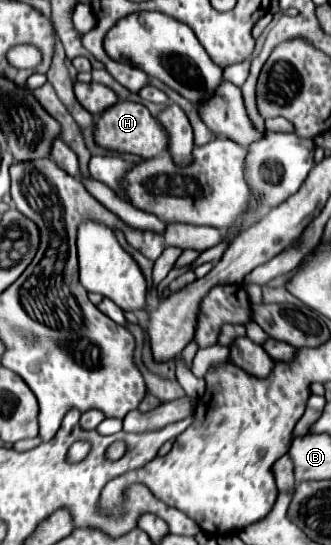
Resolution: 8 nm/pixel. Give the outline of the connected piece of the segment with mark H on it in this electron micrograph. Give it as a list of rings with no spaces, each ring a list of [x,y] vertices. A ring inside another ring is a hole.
[[[118,101],[118,103],[110,105],[104,111],[104,115],[98,117],[98,121],[94,125],[94,141],[96,141],[96,145],[100,145],[104,149],[140,155],[142,159],[156,157],[160,151],[166,151],[166,145],[168,145],[166,133],[162,131],[158,121],[150,115],[150,111],[144,105],[130,103],[130,101]]]

